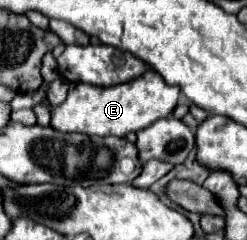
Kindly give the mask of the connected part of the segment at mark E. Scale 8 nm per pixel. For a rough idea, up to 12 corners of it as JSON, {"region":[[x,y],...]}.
{"region":[[156,70],[118,86],[72,84],[60,132],[118,136],[168,118],[180,98]]}

